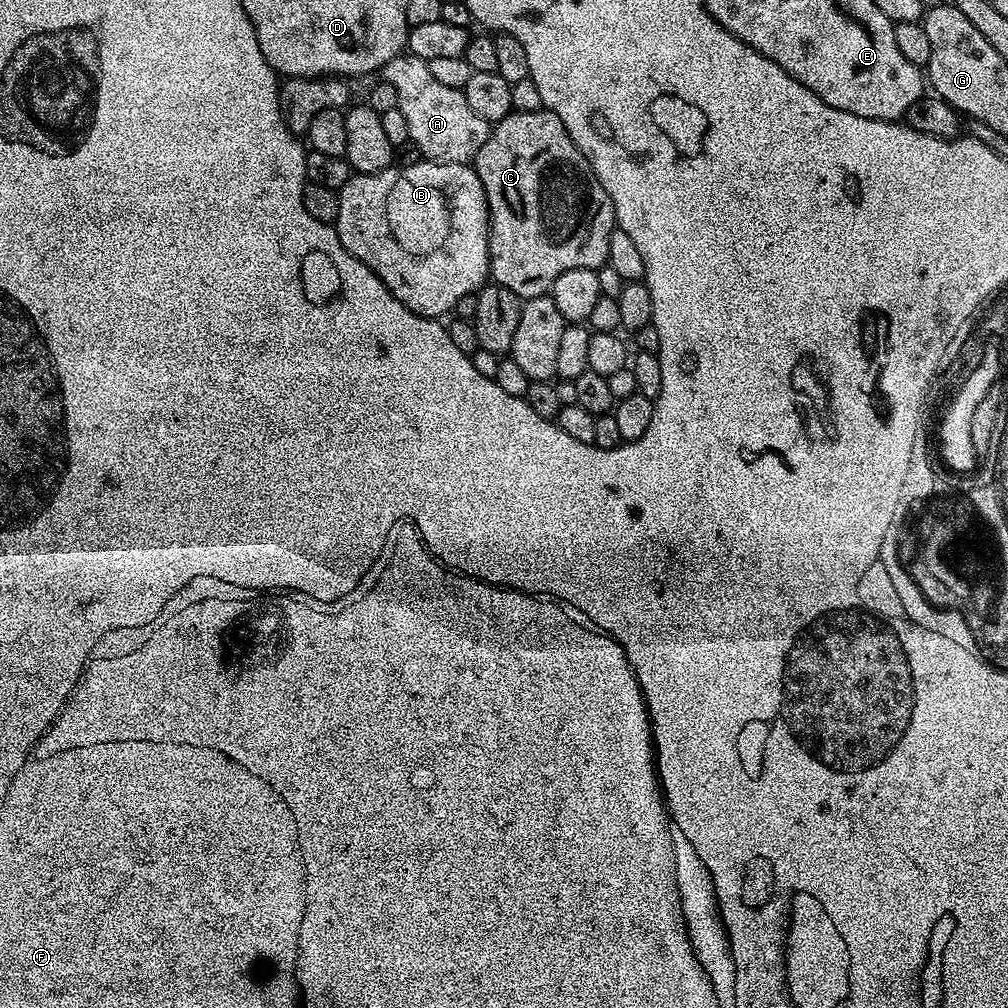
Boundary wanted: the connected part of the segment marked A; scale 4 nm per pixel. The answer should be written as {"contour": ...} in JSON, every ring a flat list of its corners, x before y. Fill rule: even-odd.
{"contour":[[411,54,395,56,382,70,382,78,398,90,396,106,402,110,402,114,406,118,406,127,410,130,408,139,418,146,425,161,438,164,468,164,475,161,478,150,482,150,482,142,486,142,490,125,482,118,478,118,478,114,474,114,470,102,466,102,461,89,451,88,444,85,443,82,437,82,434,74,430,74,428,61,419,60,418,57]]}

